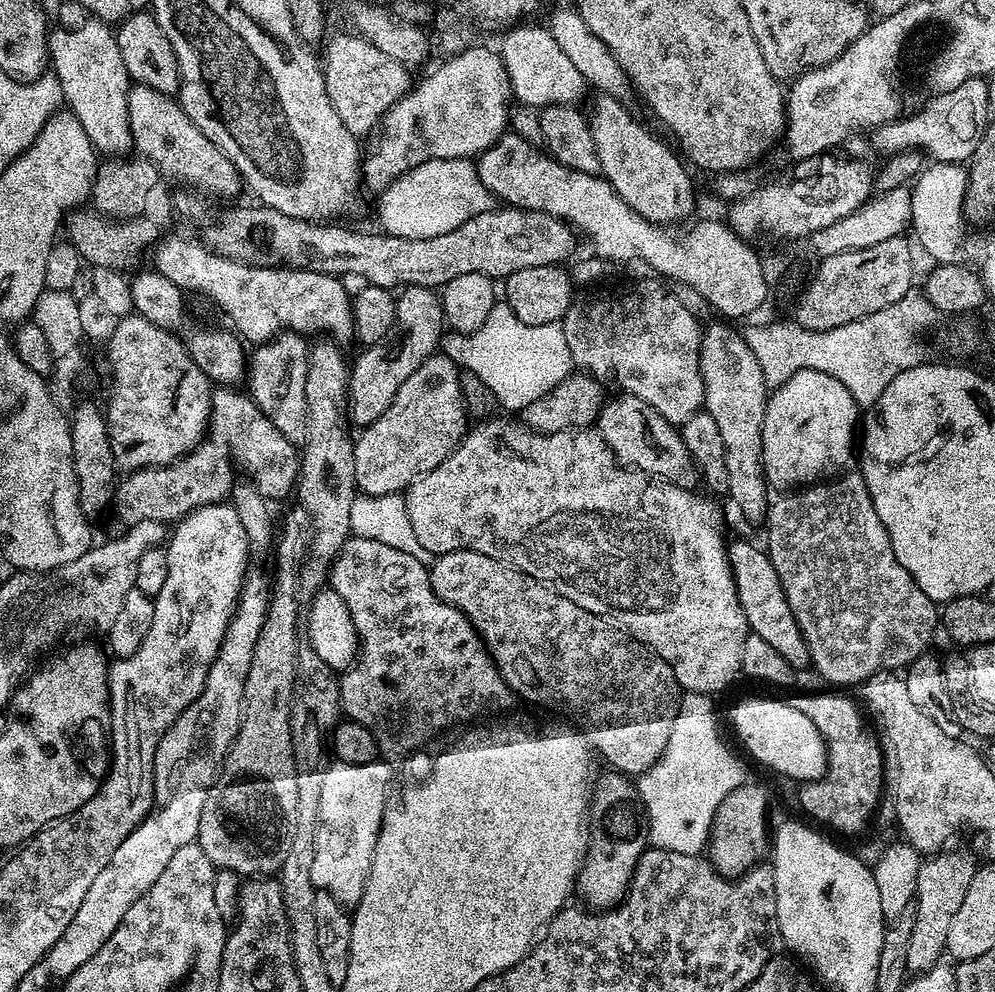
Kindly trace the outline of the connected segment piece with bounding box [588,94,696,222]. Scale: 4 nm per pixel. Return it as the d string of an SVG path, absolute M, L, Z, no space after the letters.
M603 94L595 98L597 100L592 104L588 125L600 163L599 175L607 180L622 202L642 214L642 218L657 222L687 221L693 215L691 212L696 196L692 193L692 180L688 177L689 169L685 161L671 147L668 149L654 133L647 132L624 109L621 101Z

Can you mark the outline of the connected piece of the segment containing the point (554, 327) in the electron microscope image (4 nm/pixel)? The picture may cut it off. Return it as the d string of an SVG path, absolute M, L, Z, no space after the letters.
M507 306L493 307L484 325L475 332L456 334L451 338L452 359L458 362L461 369L473 372L482 378L482 382L486 382L486 386L490 386L501 409L524 409L560 384L574 368L564 329L559 323L527 324Z

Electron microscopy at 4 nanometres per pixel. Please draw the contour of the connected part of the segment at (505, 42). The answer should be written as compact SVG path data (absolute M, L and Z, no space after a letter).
M545 27L512 28L500 40L498 51L506 66L506 74L512 83L512 95L520 104L541 109L548 104L575 105L586 91L582 74L562 54L558 42L550 35Z

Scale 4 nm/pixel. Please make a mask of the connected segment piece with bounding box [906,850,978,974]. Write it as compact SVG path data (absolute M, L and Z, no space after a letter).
M941 850L935 854L929 855L923 861L918 870L918 882L916 883L916 898L914 901L914 930L910 934L910 942L906 950L906 966L909 973L919 974L935 968L941 963L945 955L948 943L946 934L950 934L950 922L954 922L954 914L958 914L958 906L962 906L962 898L966 898L966 890L970 890L970 882L974 878L978 861L968 852L948 852Z

